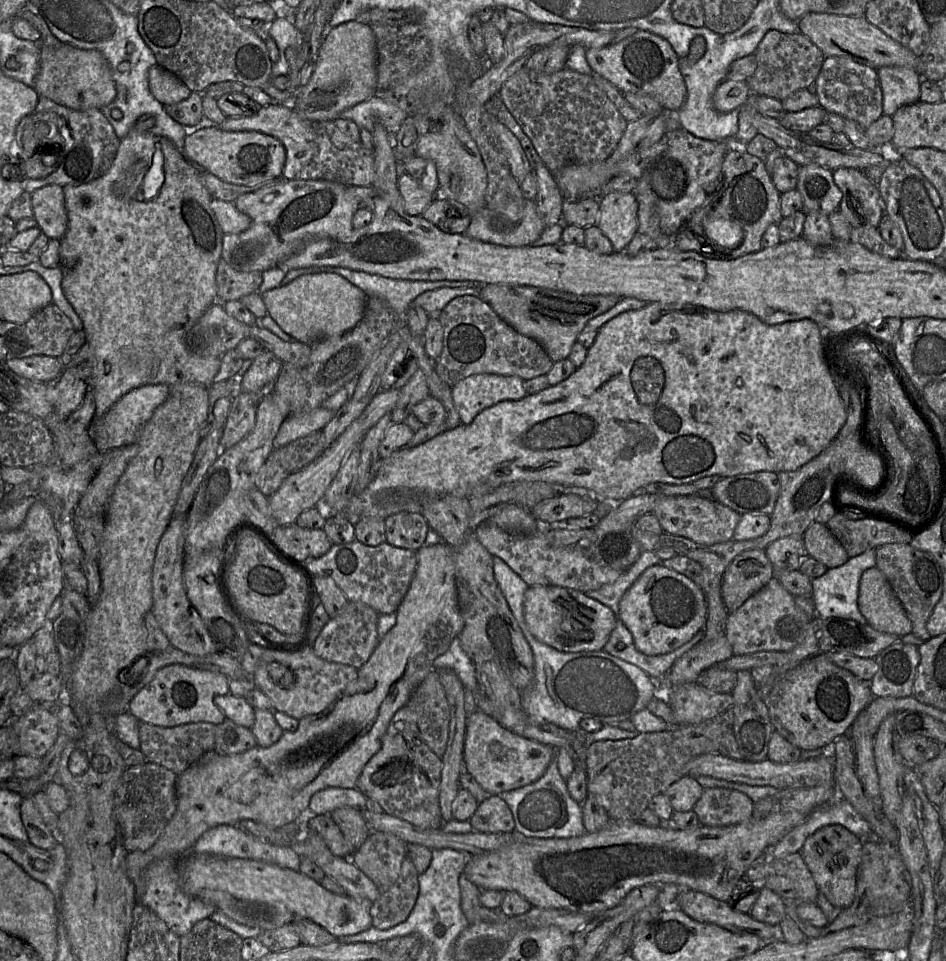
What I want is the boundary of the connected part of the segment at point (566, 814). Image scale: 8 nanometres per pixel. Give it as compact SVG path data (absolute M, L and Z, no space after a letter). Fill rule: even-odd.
M553 760L544 775L532 784L503 792L499 796L508 804L514 821L514 834L532 838L570 838L585 833L582 805L569 794L566 780Z

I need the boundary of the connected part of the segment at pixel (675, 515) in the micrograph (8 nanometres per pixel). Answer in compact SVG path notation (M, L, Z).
M703 494L660 497L652 513L665 533L682 536L701 545L713 545L733 539L735 527L740 520L739 513Z

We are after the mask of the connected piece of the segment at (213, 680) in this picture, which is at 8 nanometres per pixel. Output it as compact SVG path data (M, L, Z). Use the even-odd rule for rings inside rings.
M170 664L161 668L153 680L132 699L128 712L141 722L161 727L196 722L218 725L225 721L226 716L214 703L214 697L229 693L229 681L228 676L219 672Z

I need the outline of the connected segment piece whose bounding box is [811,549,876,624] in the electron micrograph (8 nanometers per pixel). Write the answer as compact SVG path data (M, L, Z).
M869 549L864 553L849 560L836 568L828 568L820 577L811 579L811 597L814 603L816 615L821 618L837 617L854 620L859 624L867 621L858 608L859 583L863 572L876 565L875 549Z

